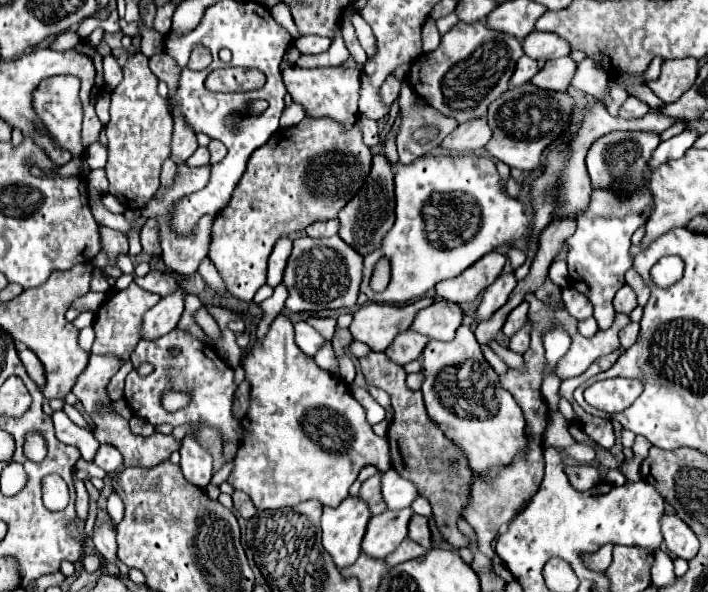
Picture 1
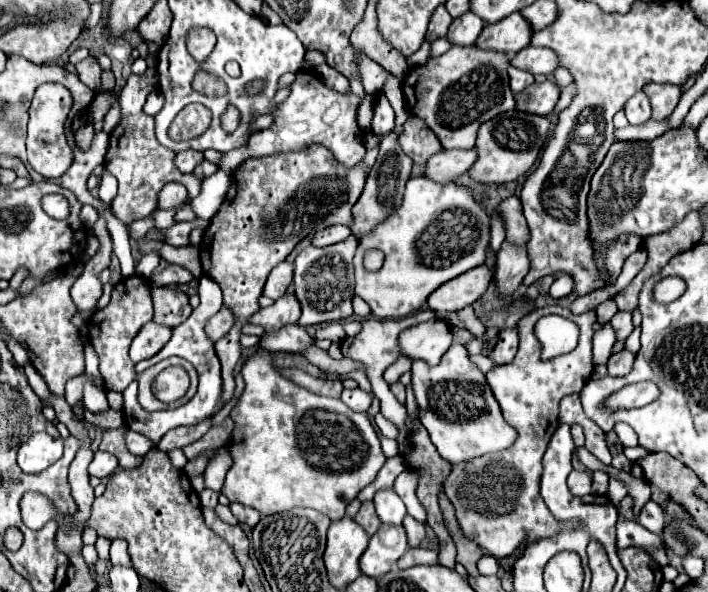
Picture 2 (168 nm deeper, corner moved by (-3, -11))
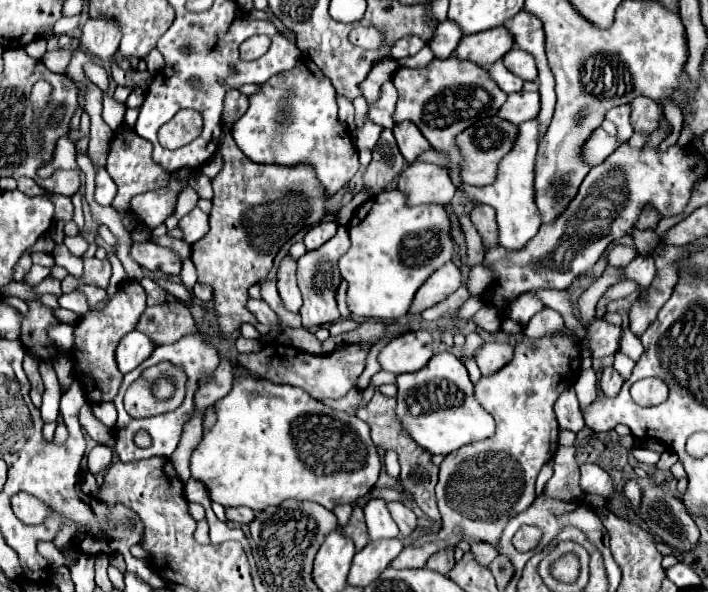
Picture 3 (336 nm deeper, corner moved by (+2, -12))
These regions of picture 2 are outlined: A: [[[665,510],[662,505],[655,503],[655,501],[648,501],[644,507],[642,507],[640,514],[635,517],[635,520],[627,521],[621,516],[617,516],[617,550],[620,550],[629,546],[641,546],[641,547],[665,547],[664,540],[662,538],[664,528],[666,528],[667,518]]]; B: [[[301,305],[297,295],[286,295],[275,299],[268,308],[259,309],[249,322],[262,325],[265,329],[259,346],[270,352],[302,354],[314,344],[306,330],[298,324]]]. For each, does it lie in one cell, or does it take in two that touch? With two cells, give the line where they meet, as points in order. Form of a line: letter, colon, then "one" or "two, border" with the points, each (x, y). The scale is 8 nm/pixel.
A: two, border (634, 520), (647, 530), (655, 532), (661, 537)
B: two, border (297, 324), (287, 323), (273, 331), (265, 332)

